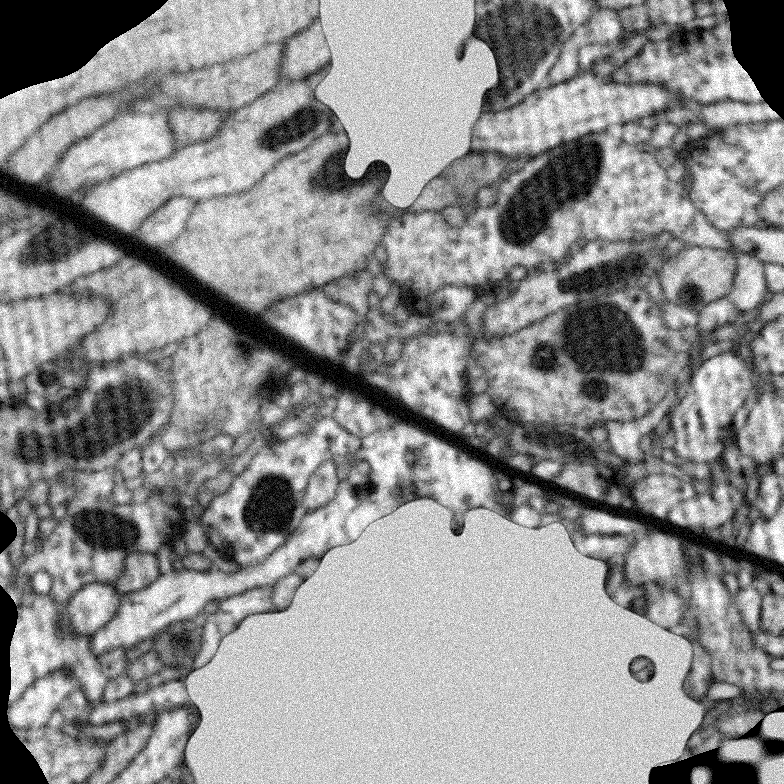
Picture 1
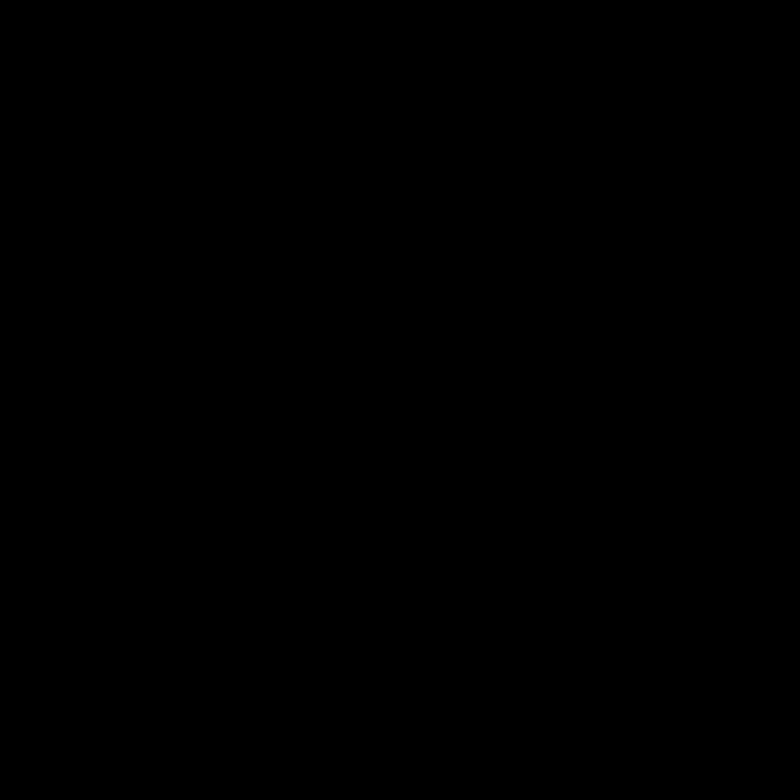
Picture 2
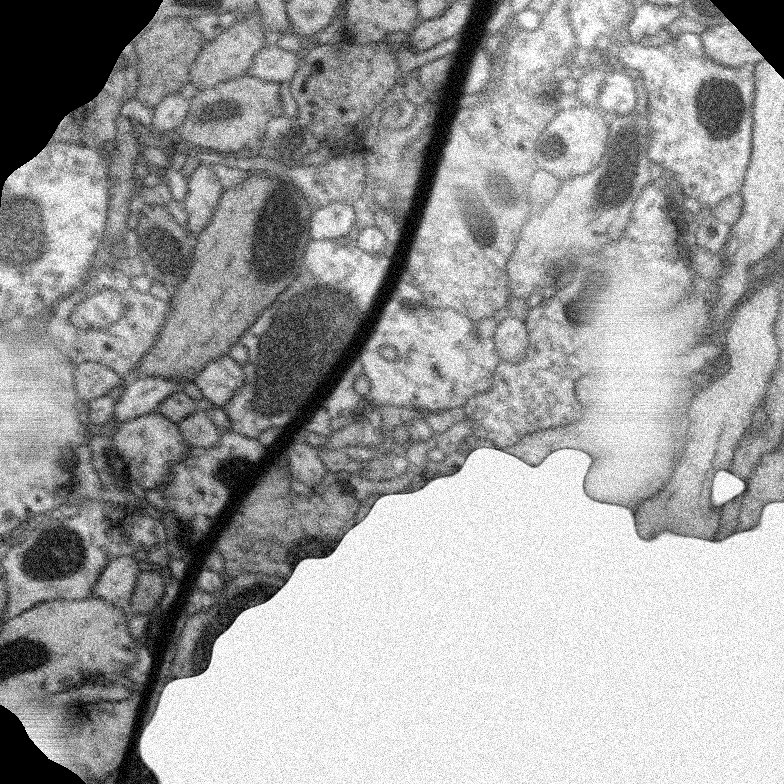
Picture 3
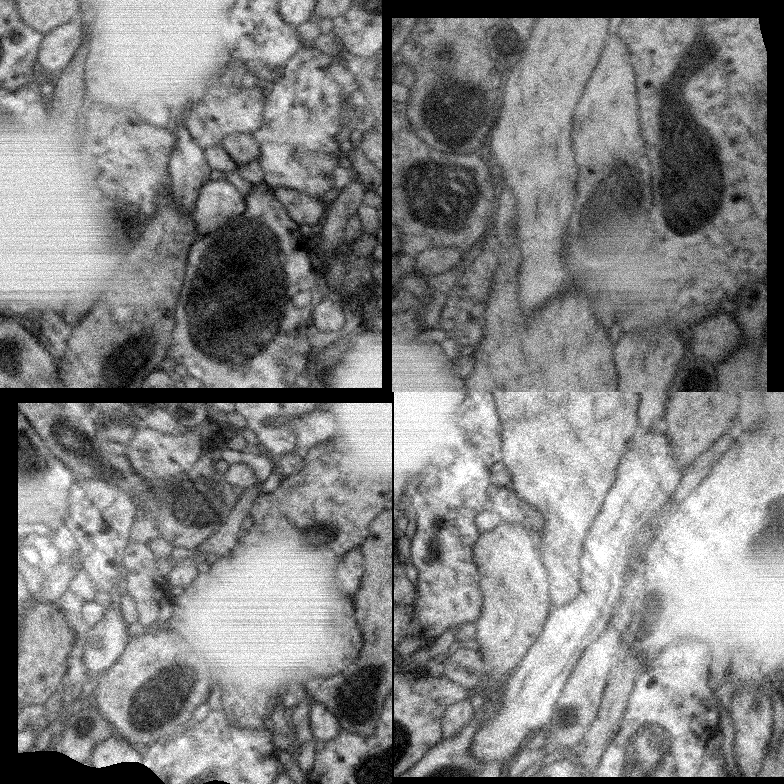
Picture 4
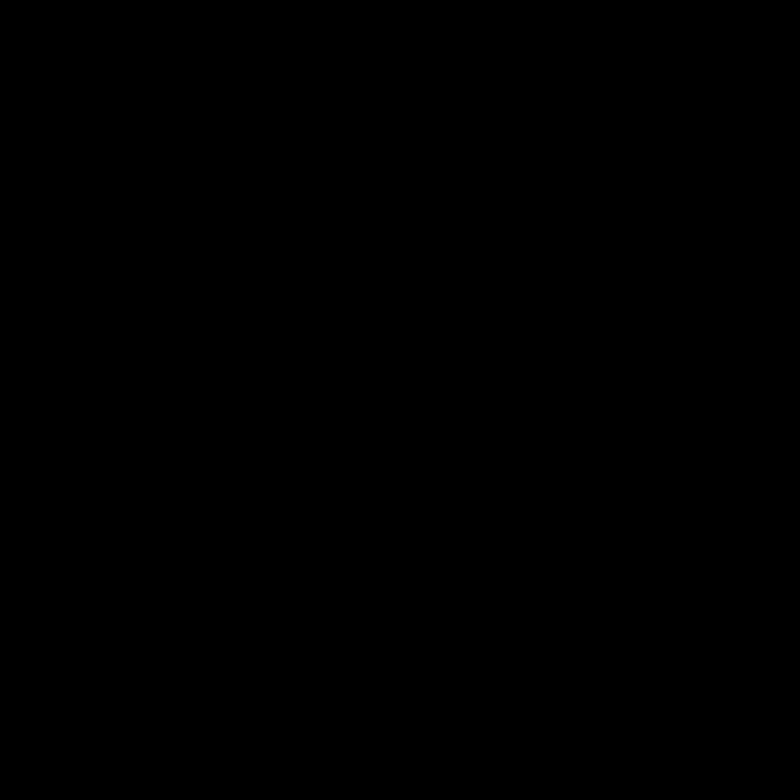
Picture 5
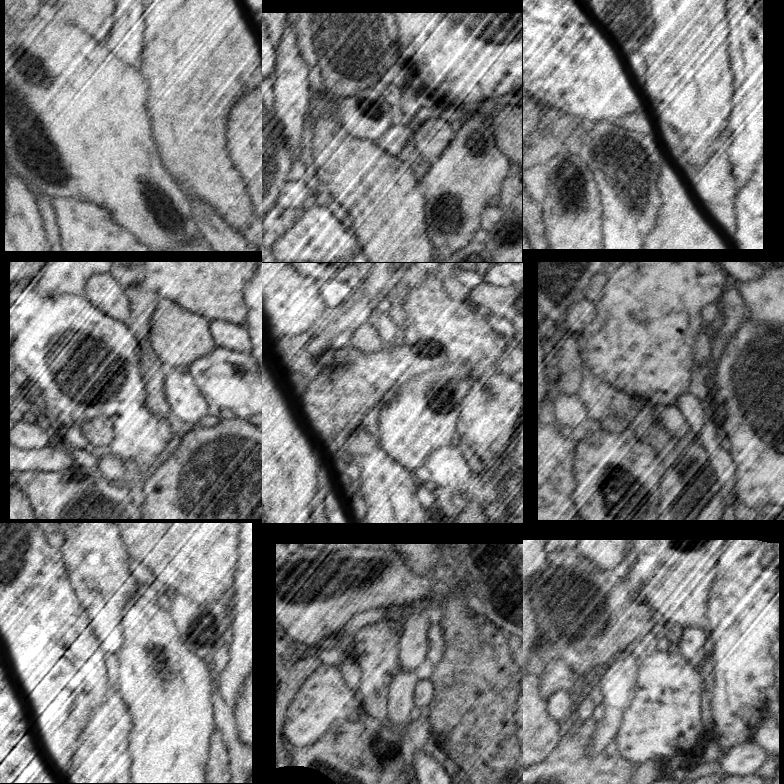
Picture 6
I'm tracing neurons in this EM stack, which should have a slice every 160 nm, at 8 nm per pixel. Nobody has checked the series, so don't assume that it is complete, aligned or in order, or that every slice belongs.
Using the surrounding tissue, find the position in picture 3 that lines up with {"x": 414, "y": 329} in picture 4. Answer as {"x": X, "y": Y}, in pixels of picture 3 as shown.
{"x": 414, "y": 448}

